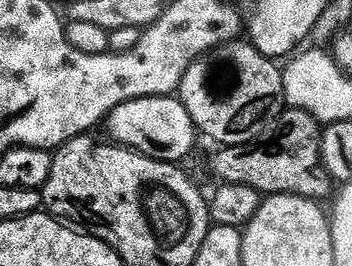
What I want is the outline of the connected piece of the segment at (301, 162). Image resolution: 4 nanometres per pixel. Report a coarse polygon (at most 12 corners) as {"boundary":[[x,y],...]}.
{"boundary":[[288,108],[220,146],[221,183],[324,200],[321,123]]}

